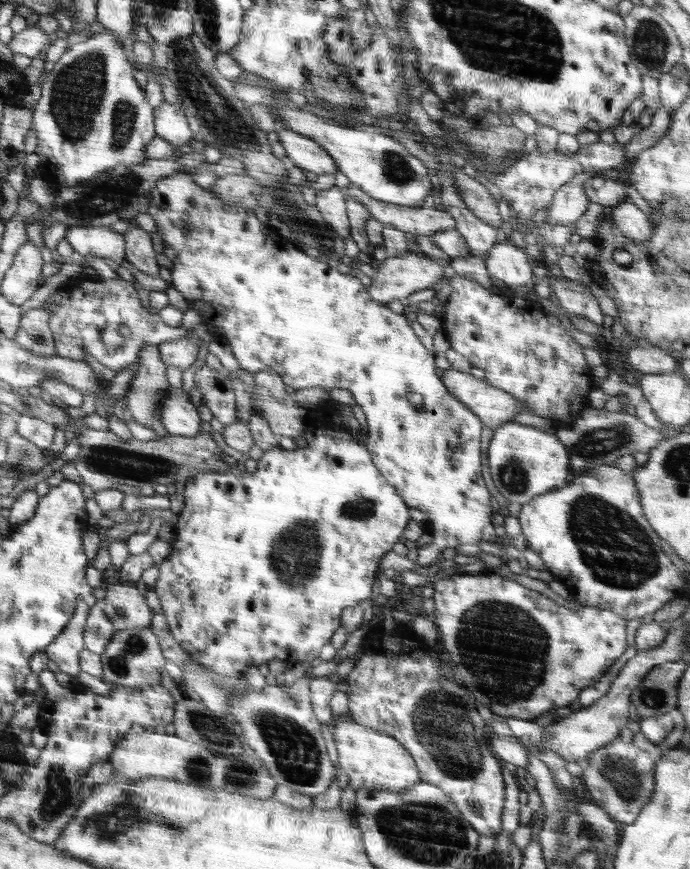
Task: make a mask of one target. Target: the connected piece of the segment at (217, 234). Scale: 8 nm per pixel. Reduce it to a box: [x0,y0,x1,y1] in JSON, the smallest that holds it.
[148,174,498,566]

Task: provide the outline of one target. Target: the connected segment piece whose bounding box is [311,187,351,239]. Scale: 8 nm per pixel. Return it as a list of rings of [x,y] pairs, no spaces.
[[[332,187],[322,190],[320,194],[312,196],[311,199],[323,220],[337,232],[338,236],[343,239],[350,236],[351,229],[344,192],[338,190],[337,187]]]

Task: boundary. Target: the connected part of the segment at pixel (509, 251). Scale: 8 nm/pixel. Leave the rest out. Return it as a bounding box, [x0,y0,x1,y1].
[485,238,535,288]

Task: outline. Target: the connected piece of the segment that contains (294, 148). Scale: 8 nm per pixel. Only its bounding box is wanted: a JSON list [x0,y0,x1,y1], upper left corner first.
[276,128,338,175]

